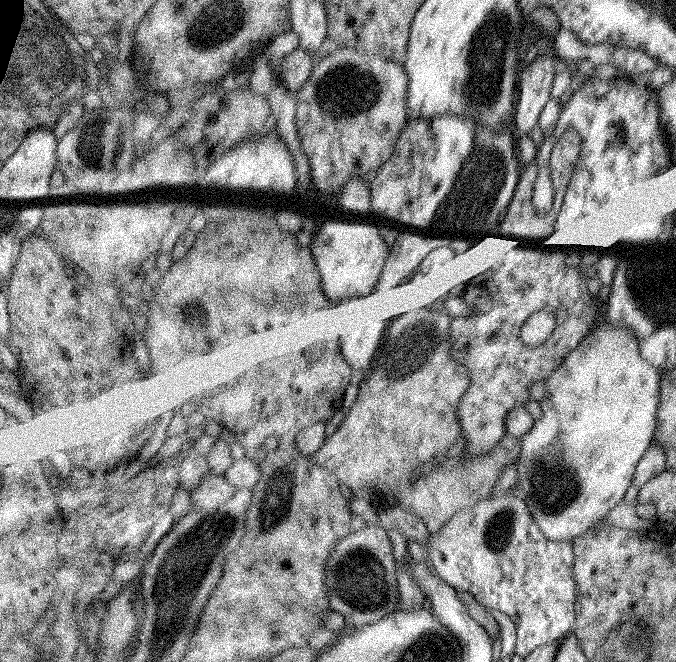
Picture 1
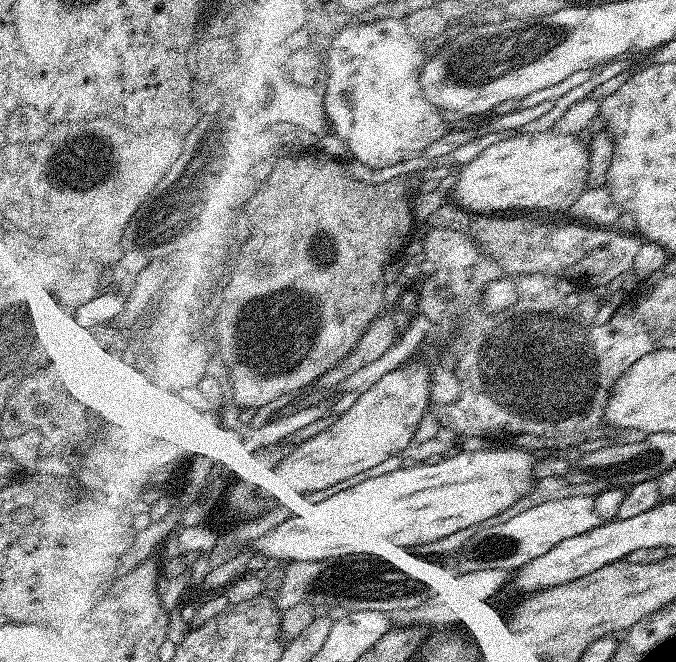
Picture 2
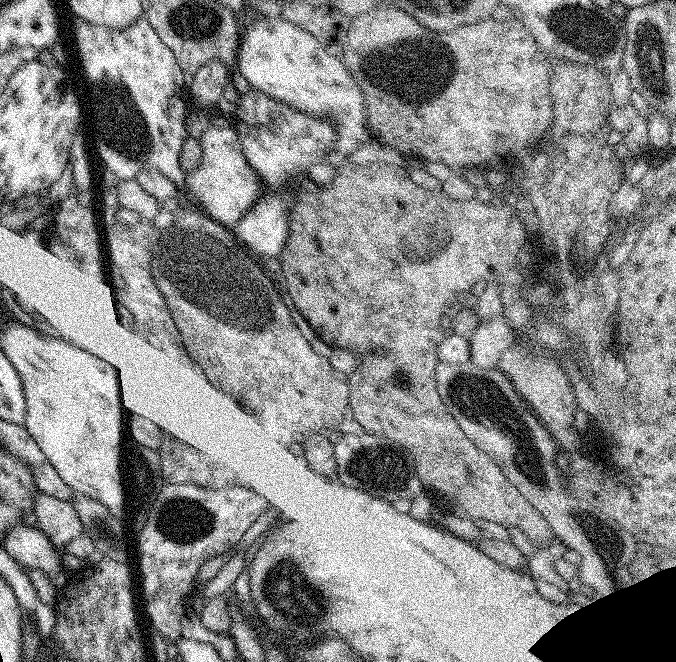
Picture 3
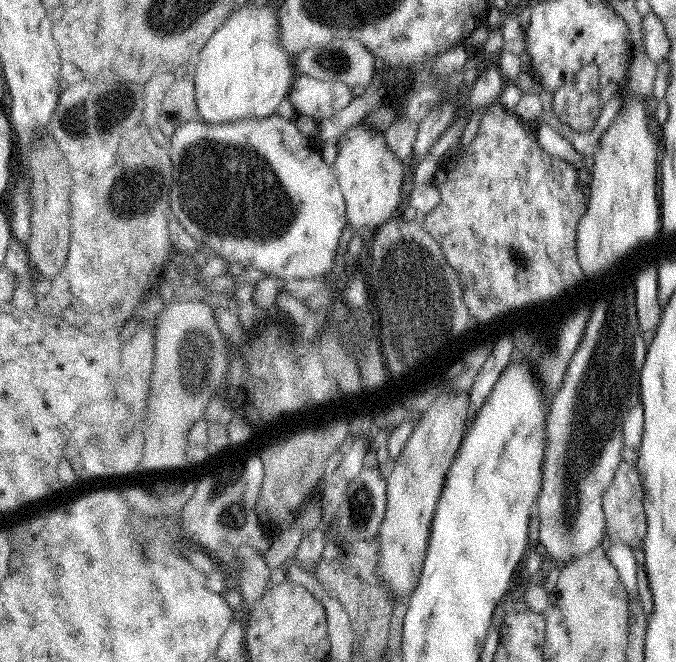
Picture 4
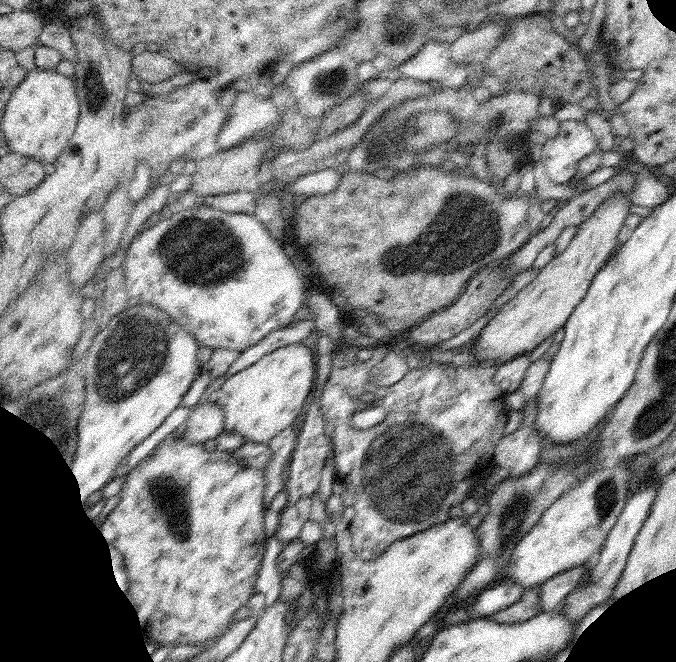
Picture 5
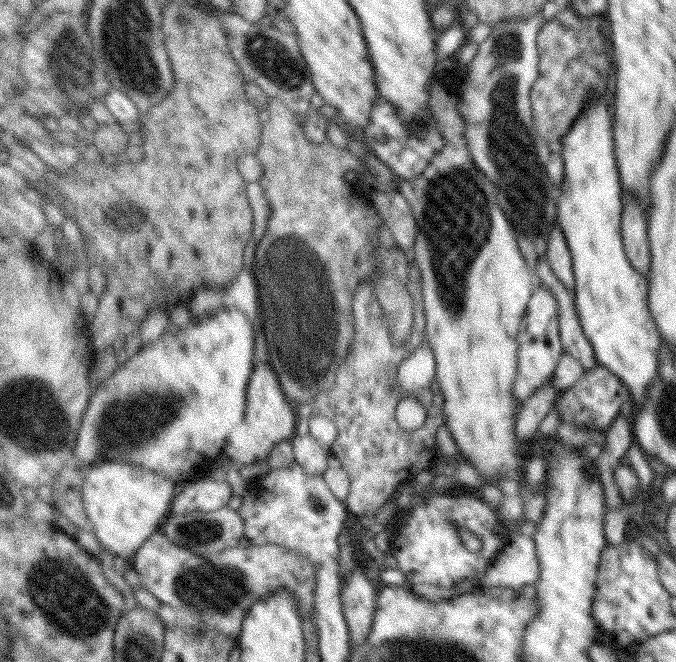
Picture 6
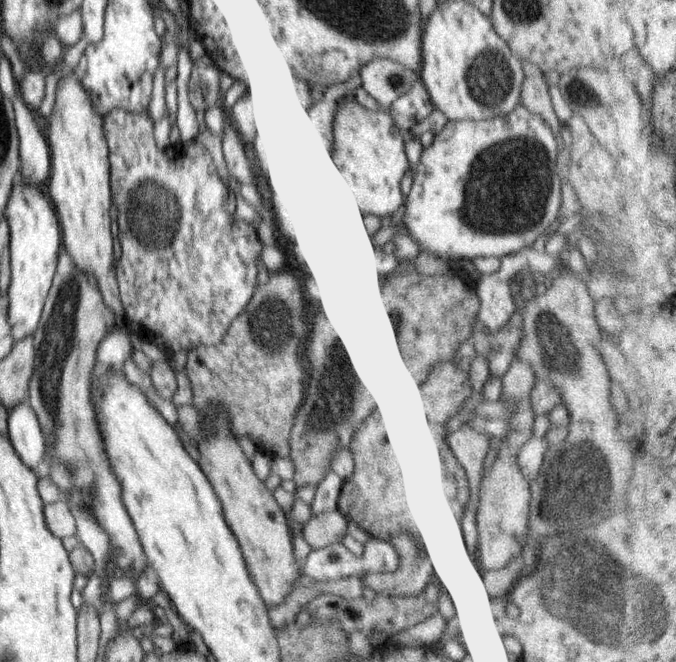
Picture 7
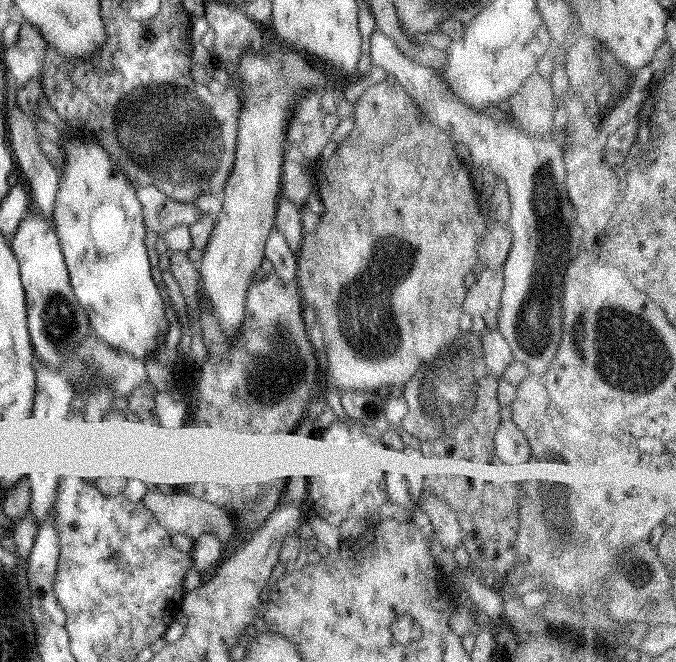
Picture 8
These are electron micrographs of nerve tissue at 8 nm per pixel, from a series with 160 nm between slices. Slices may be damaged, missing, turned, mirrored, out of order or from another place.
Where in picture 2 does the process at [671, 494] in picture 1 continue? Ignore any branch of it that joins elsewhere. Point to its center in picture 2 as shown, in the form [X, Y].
[644, 496]

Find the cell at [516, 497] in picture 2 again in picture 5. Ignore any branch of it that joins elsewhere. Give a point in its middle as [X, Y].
[628, 302]

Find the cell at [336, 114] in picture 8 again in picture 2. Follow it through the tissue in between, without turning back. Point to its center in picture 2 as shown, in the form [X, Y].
[590, 258]

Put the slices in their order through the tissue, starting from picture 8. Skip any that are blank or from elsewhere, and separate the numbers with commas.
8, 2, 5, 7, 4, 6, 3, 1

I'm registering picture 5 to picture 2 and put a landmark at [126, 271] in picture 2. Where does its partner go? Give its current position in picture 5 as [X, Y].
[378, 61]

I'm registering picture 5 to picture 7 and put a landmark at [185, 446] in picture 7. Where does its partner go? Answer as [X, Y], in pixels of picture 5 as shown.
[581, 309]

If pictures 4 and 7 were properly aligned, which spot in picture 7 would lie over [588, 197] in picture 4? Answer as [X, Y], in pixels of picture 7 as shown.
[113, 223]

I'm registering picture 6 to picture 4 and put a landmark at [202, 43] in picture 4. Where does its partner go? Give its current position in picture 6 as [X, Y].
[88, 555]

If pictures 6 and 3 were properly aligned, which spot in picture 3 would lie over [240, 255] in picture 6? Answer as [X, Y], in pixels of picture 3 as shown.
[289, 277]

